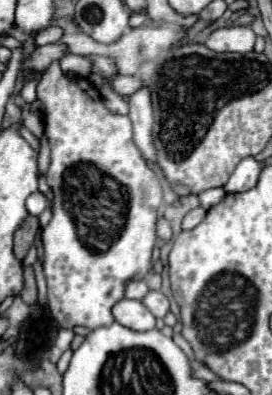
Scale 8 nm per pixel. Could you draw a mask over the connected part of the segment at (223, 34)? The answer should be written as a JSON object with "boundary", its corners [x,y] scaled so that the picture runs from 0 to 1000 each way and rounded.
{"boundary":[[[908,63],[805,68],[805,73],[776,78],[754,114],[761,114],[761,124],[776,124],[790,134],[827,134],[827,129],[915,134],[915,129],[930,129],[930,114],[938,114],[938,84]]]}

